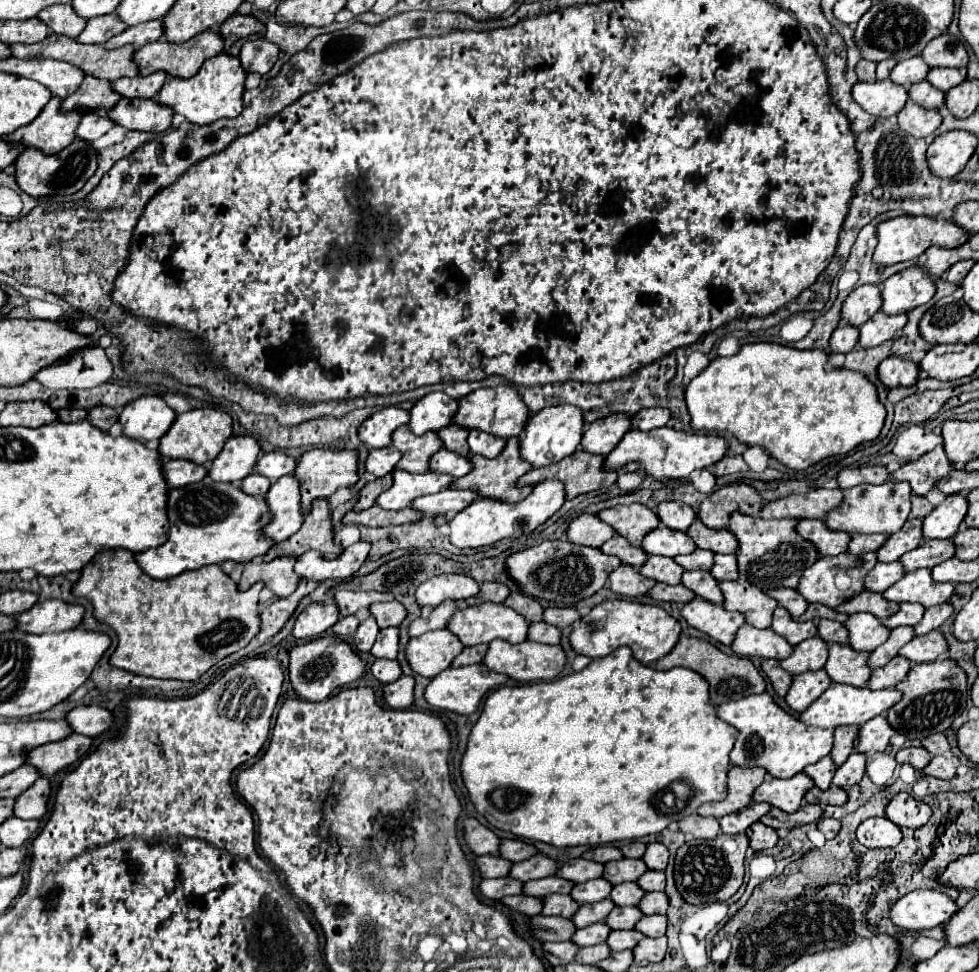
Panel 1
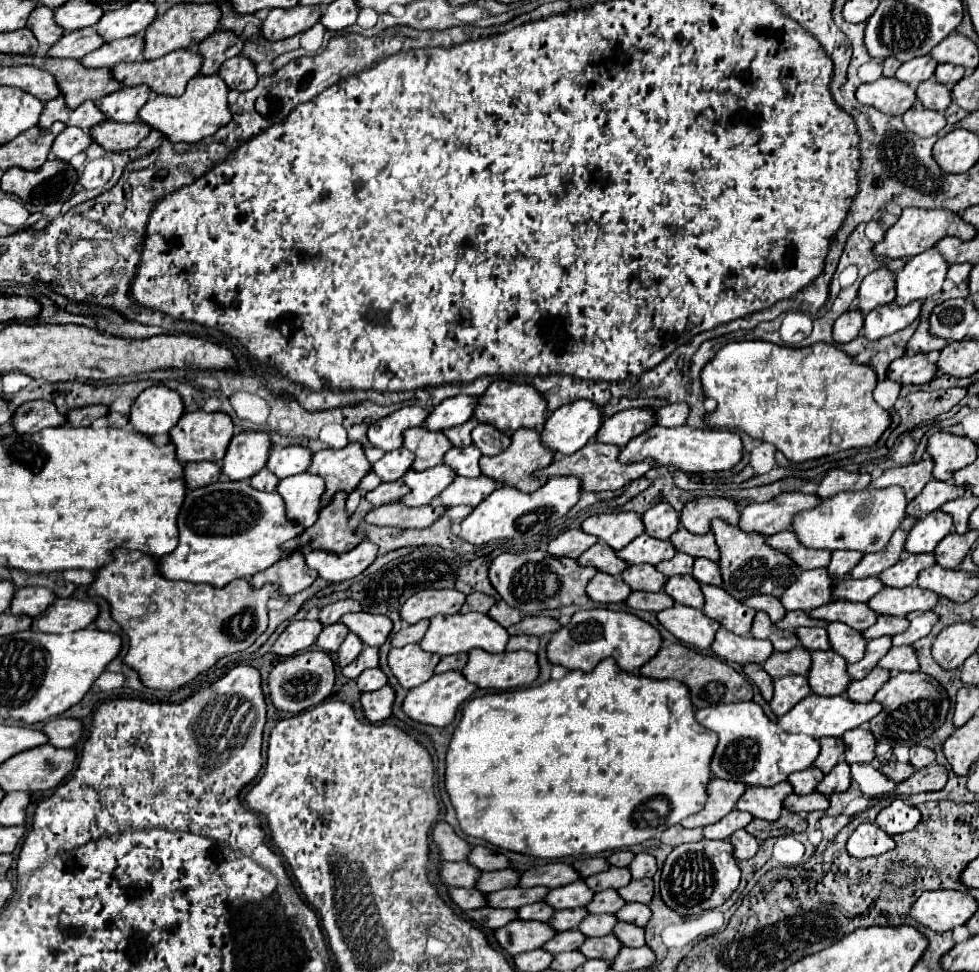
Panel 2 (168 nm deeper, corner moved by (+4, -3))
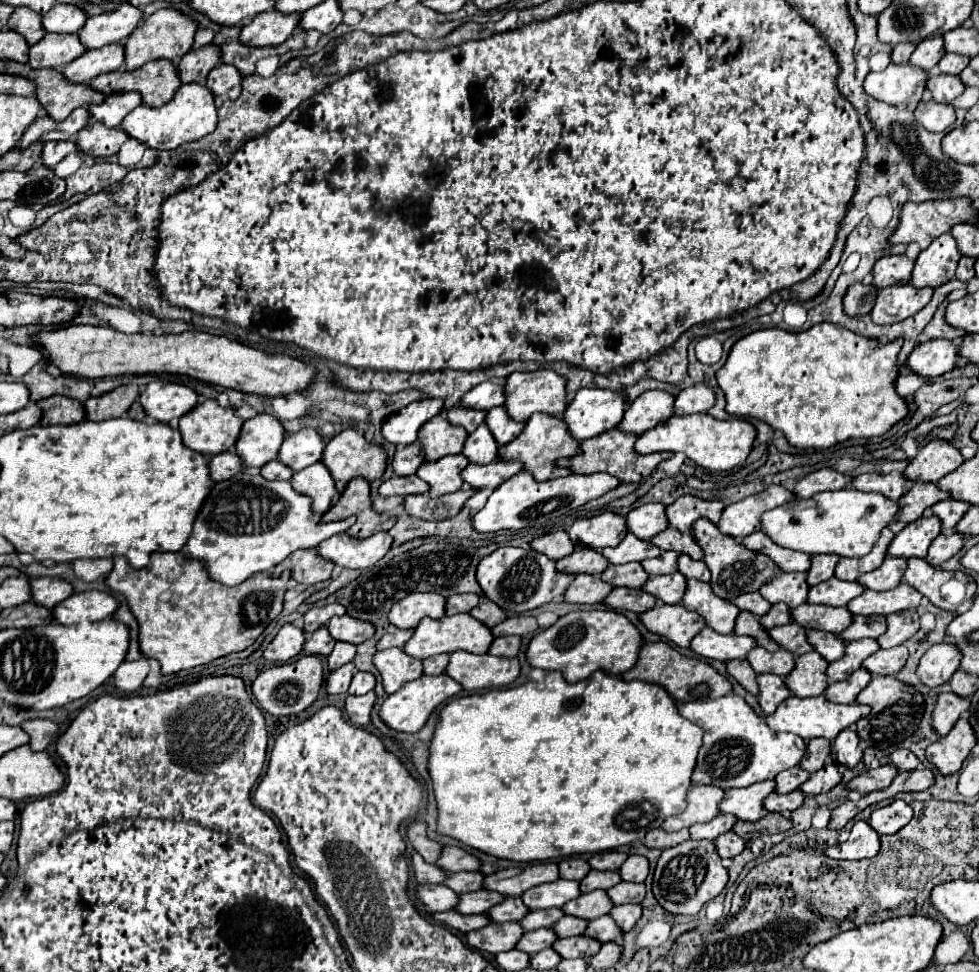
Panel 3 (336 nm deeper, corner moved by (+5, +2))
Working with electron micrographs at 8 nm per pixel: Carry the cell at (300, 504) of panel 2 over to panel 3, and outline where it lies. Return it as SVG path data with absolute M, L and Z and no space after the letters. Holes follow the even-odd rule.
M322 461L296 471L292 477L292 485L298 493L312 497L314 511L318 513L326 513L340 499L340 493L334 487L334 479Z

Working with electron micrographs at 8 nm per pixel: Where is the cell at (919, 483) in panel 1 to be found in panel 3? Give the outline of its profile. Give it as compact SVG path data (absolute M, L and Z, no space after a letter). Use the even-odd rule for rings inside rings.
M898 471L886 473L886 475L884 473L866 473L866 475L856 475L850 485L852 485L852 489L882 493L884 497L898 501L902 497L902 493L906 491L906 477Z

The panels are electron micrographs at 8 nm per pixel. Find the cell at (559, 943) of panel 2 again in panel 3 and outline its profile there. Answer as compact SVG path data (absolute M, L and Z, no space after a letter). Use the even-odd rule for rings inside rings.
M534 929L534 931L528 931L522 935L522 939L516 943L516 949L528 953L528 955L534 955L542 949L548 949L552 947L552 943L556 941L552 929Z

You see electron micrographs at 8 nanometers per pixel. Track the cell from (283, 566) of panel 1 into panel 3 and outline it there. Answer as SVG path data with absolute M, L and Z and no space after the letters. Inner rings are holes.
M302 549L302 551L286 557L286 561L282 561L282 565L278 565L278 569L274 569L274 575L278 577L282 571L292 571L294 581L304 583L304 585L314 585L314 583L330 579L332 567L334 567L334 563L320 557L316 553L316 549Z

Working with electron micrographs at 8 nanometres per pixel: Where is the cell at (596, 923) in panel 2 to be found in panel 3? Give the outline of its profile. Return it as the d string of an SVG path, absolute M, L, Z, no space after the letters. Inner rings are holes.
M562 917L552 925L552 931L556 933L558 939L564 939L564 937L580 935L582 929L586 929L586 925L588 925L588 921L582 921L578 917Z

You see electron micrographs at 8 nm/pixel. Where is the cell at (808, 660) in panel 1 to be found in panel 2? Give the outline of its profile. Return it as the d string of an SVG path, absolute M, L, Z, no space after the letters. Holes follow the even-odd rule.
M797 646L789 652L773 652L763 668L767 674L771 674L771 678L783 678L789 674L807 676L811 670L811 652L803 646Z

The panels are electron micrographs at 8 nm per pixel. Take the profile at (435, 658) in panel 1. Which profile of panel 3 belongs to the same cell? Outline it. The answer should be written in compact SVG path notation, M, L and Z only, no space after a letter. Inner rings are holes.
M402 649L378 651L372 661L382 677L382 685L388 695L398 691L404 683L414 681L422 675L422 661L414 657L406 657Z

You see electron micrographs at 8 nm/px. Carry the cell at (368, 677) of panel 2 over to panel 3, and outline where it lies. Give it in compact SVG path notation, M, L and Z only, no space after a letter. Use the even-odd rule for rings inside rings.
M358 671L358 673L354 673L354 677L352 677L352 683L350 683L350 691L348 691L348 693L350 693L350 695L364 695L364 693L372 691L374 685L376 685L376 679L374 679L372 673L362 673L362 671Z

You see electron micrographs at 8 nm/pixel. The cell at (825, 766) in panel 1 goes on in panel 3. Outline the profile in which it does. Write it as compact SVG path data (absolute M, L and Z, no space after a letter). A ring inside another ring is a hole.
M794 767L794 769L788 769L788 771L782 771L778 773L778 777L774 779L776 783L776 793L790 793L790 791L796 791L806 779L810 777L810 773L806 773L804 769L800 767Z

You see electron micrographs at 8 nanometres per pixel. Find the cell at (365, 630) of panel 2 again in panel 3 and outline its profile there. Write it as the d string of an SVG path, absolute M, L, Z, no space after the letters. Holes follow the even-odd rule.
M332 617L328 623L330 637L334 641L346 641L346 643L362 643L374 635L374 627L366 625L366 621L354 621L352 617Z

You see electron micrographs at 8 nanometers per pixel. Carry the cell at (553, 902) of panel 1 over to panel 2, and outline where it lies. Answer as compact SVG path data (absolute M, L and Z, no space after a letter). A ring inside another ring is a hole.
M535 902L535 904L527 904L527 906L521 906L517 910L519 918L521 920L539 920L539 922L547 922L553 918L555 910L551 906L547 906L547 902Z

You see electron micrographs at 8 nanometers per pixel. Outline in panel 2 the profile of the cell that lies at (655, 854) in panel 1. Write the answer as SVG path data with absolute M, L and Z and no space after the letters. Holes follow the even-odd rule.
M637 854L629 864L633 878L651 878L657 872L657 860L651 854Z

